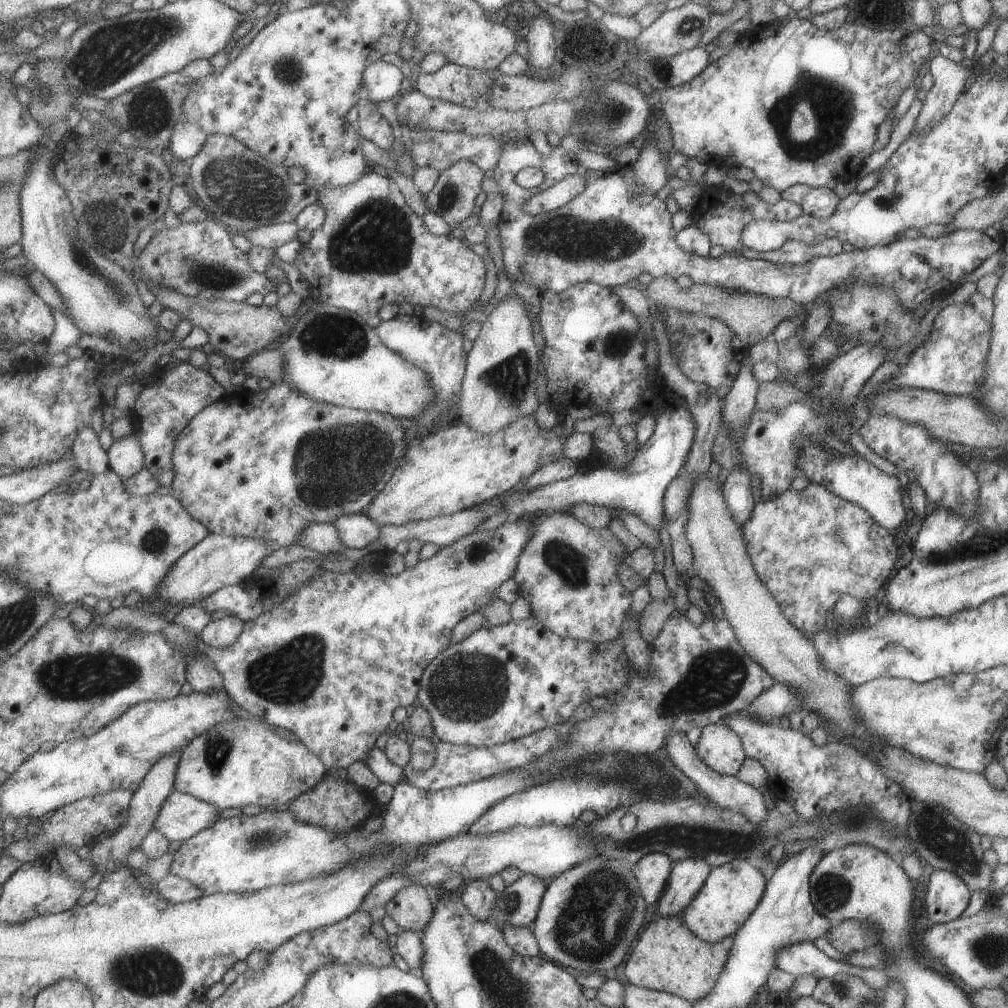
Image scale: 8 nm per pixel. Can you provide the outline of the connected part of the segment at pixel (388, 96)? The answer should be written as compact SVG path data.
M380 59L366 69L365 97L375 103L384 102L384 100L397 101L404 93L402 89L404 80L406 80L406 74L400 66Z

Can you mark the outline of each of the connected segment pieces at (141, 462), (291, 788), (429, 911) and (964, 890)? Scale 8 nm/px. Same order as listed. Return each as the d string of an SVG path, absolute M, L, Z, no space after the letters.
M138 433L115 440L108 452L113 470L124 480L138 476L147 468L146 452Z
M240 718L222 722L212 732L198 736L183 752L177 791L198 796L222 809L250 805L279 809L289 807L302 794L314 792L329 774L325 761L300 737L290 741L276 734L278 726Z
M410 885L388 904L388 915L392 916L403 930L422 934L436 916L436 895L436 892L426 886Z
M928 870L926 912L932 923L958 919L969 905L971 890L966 882L948 870Z

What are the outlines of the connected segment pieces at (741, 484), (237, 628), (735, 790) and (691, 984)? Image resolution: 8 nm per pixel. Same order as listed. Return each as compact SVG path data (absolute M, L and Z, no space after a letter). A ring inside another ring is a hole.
M734 468L722 484L722 496L732 514L730 518L734 518L736 524L740 524L740 528L750 520L755 508L756 500L750 483L750 472L746 472L746 468Z
M236 615L228 616L223 620L210 622L201 632L201 638L210 646L229 648L241 640L246 624L246 621Z
M672 732L670 738L666 740L665 746L668 750L668 756L674 765L680 769L695 785L697 790L707 797L714 805L722 809L729 809L747 820L750 820L754 826L762 826L766 822L766 816L771 816L766 808L763 789L756 789L744 782L738 780L736 775L722 775L711 770L696 755L694 746L690 744L686 734L682 732Z
M653 916L647 925L642 935L638 936L634 951L626 960L624 972L630 984L665 991L692 1004L706 996L722 974L734 938L728 936L714 944L699 940L680 916Z

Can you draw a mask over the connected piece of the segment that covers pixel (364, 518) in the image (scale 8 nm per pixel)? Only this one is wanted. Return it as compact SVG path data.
M367 512L342 516L334 522L342 543L352 549L362 549L376 544L382 538L382 527Z

